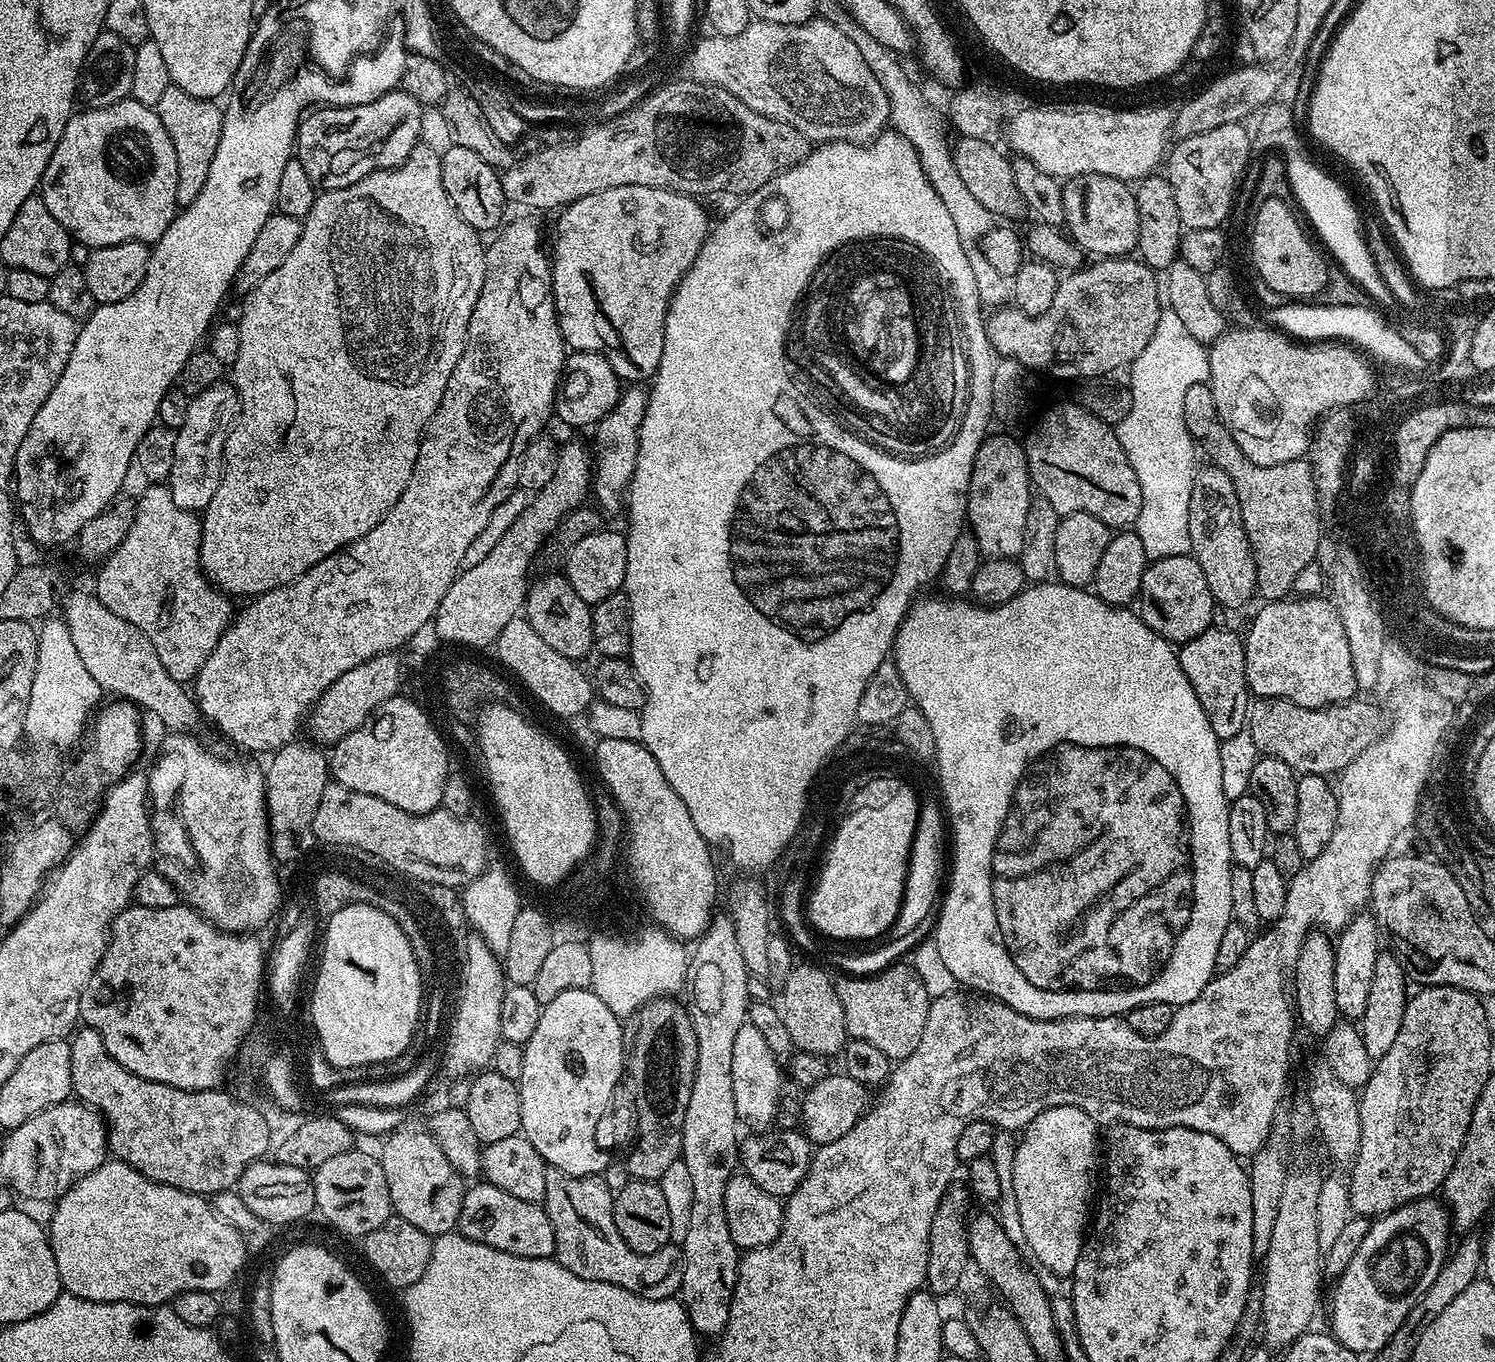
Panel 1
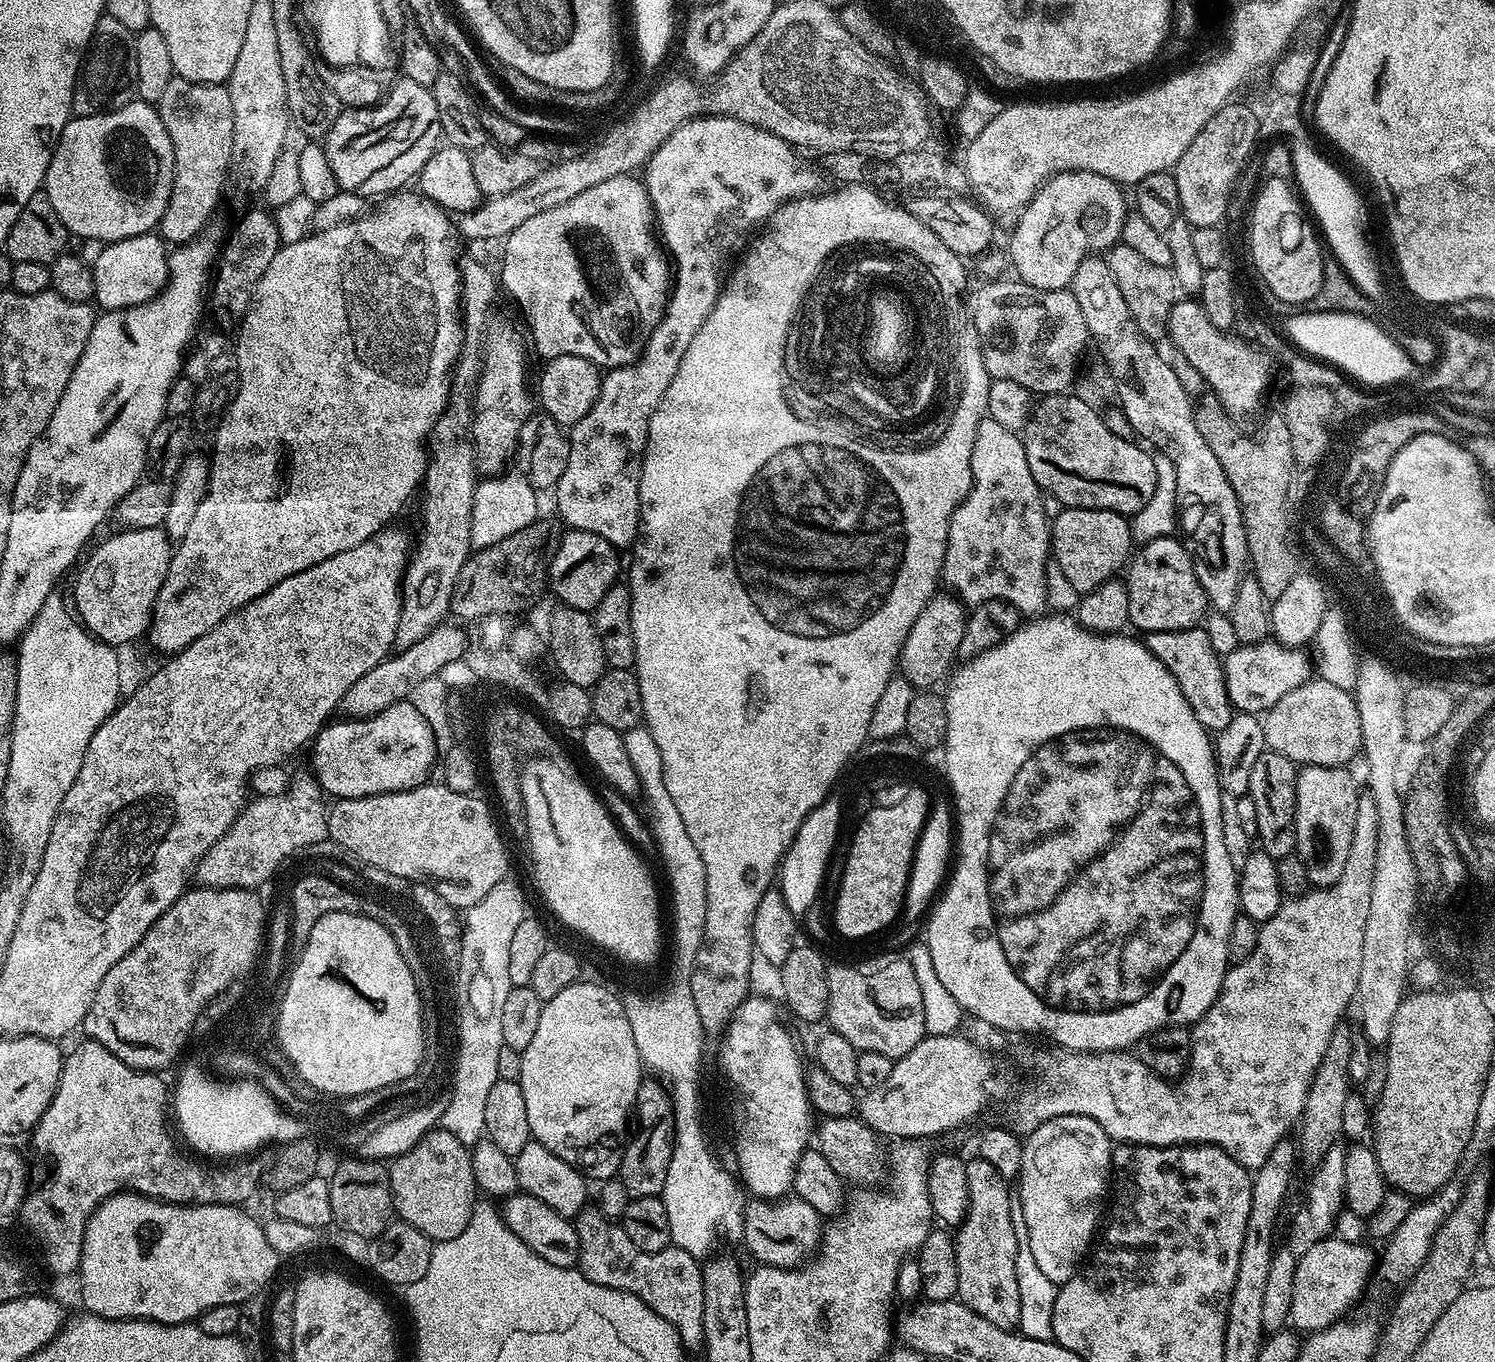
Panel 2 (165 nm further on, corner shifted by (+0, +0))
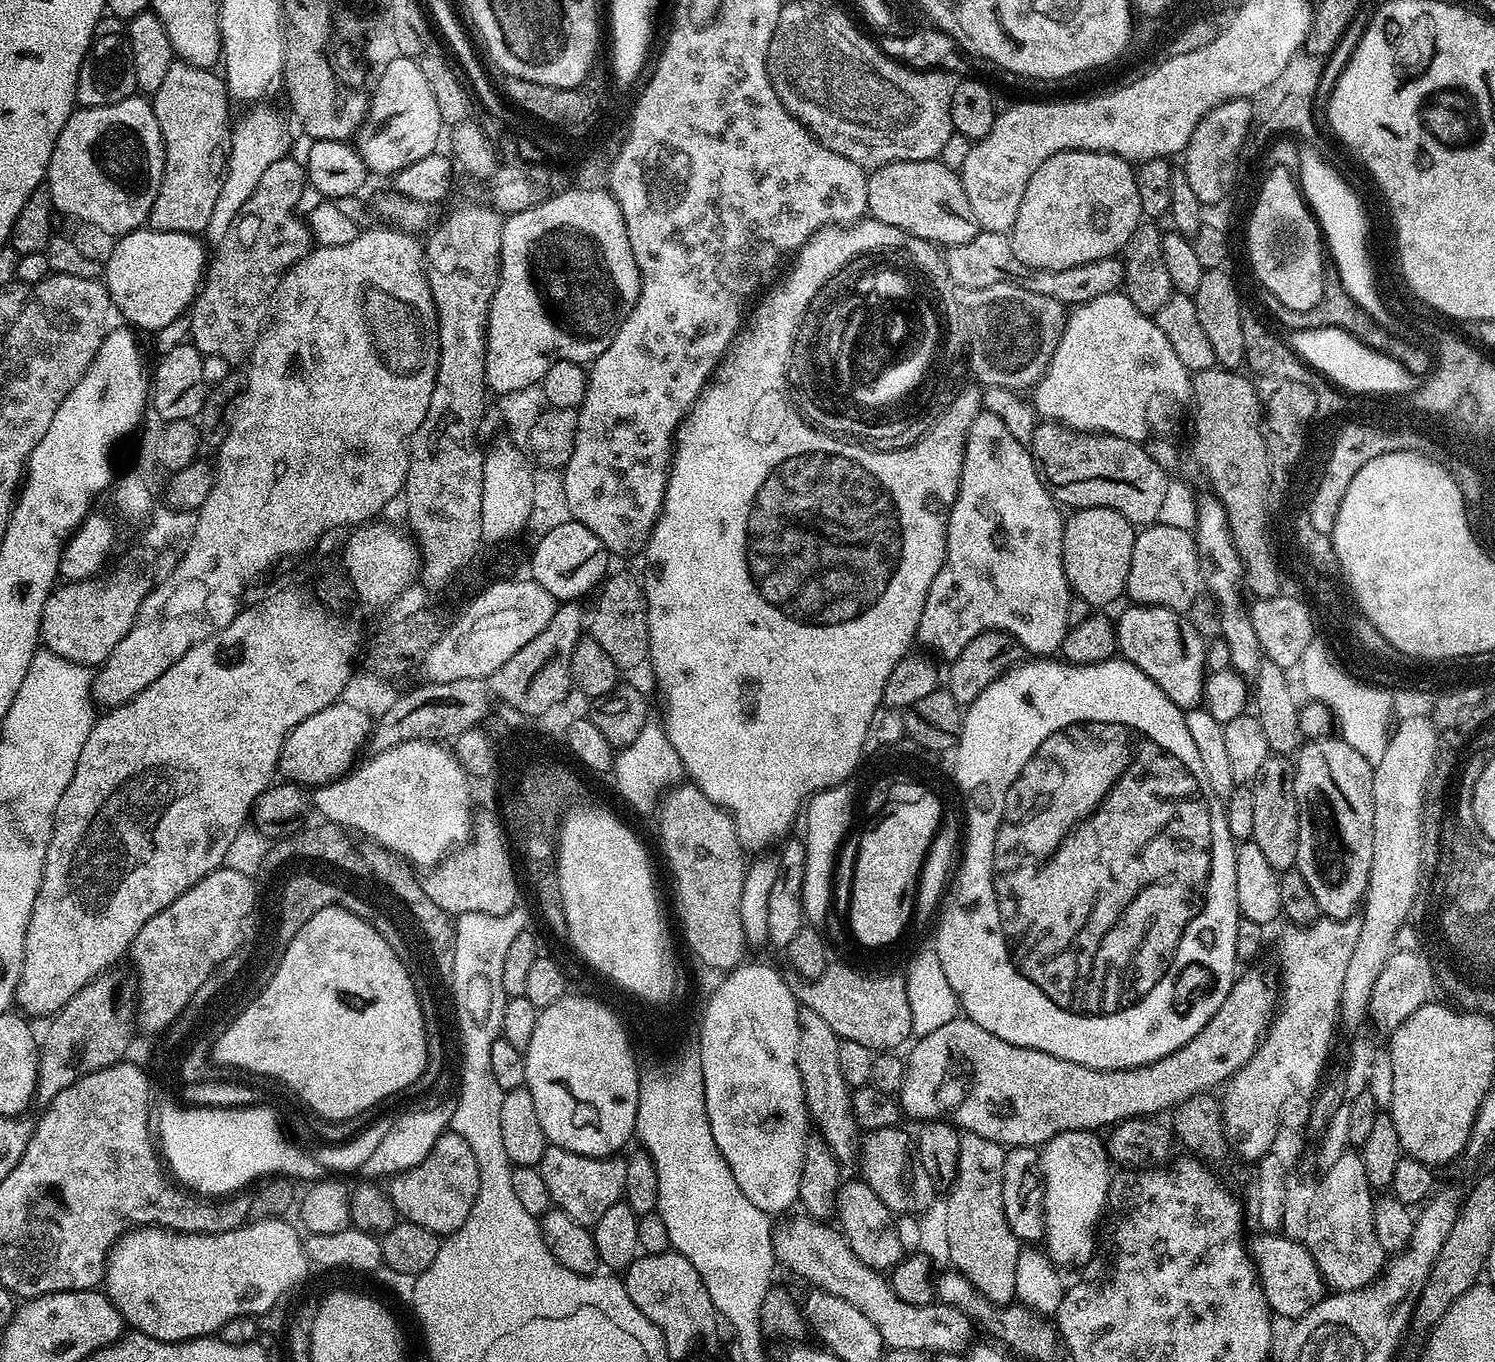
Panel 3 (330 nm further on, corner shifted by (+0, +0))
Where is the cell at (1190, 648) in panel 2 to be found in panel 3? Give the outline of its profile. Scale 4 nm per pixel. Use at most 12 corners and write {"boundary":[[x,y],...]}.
{"boundary":[[1133,603],[1119,655],[1179,708],[1204,704],[1208,644],[1183,612]]}

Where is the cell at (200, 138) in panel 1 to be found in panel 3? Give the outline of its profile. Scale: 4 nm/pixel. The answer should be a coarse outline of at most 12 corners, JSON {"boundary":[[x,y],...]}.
{"boundary":[[173,59],[150,103],[164,173],[147,227],[203,233],[234,117],[213,69]]}

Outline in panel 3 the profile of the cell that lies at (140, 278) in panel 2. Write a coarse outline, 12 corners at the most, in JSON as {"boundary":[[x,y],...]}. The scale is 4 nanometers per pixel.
{"boundary":[[147,226],[102,279],[121,317],[156,334],[191,309],[205,241]]}

